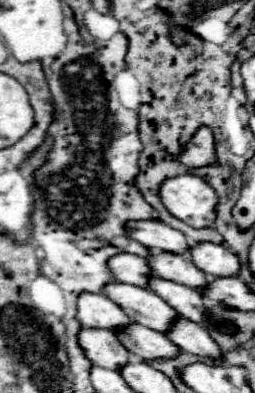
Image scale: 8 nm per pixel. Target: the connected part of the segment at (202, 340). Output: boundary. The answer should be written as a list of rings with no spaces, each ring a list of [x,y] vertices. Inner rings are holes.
[[[180,318],[178,324],[174,324],[174,328],[170,332],[166,332],[166,336],[184,352],[190,354],[198,354],[204,358],[212,358],[212,360],[222,360],[222,350],[220,346],[212,340],[212,336],[200,328],[198,324]]]

